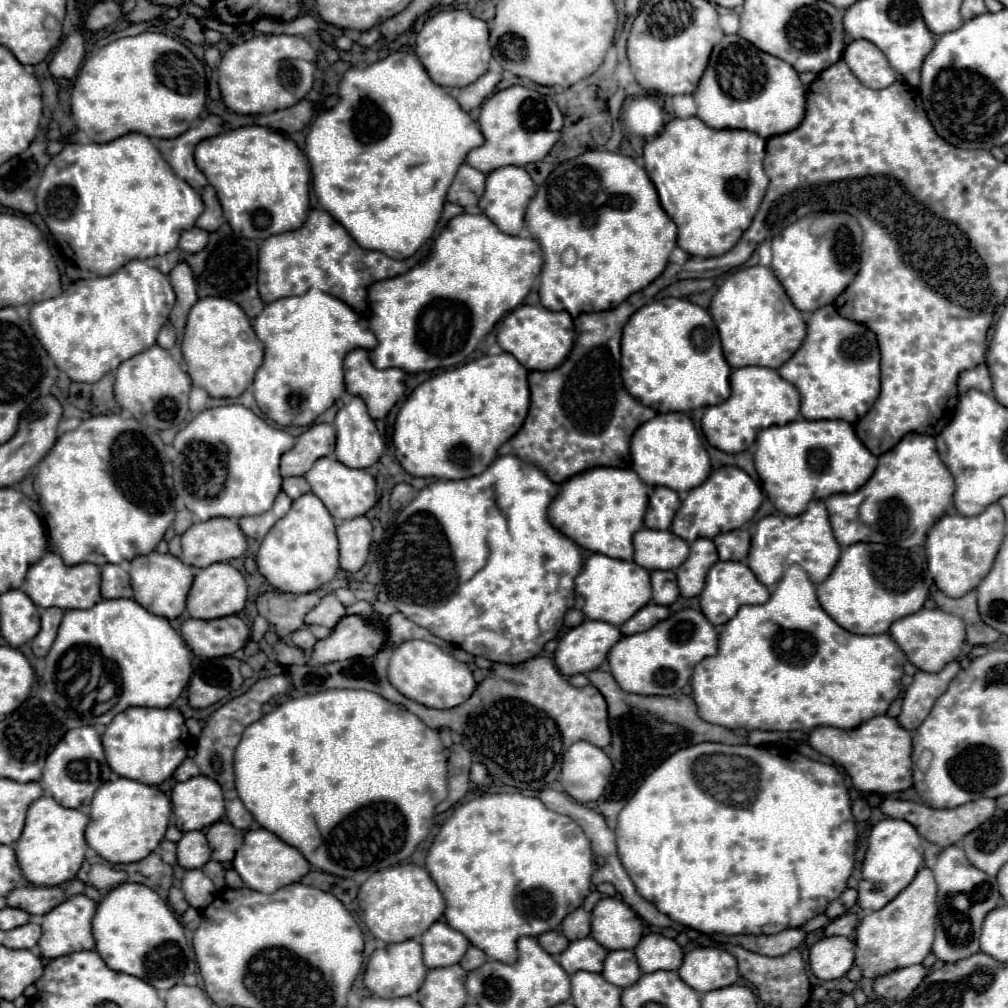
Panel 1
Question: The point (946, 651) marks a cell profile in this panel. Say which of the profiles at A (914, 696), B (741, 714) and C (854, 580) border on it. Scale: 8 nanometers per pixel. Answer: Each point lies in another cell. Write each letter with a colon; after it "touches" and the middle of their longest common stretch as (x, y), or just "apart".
A: touches (938, 670)
B: touches (896, 644)
C: touches (903, 617)

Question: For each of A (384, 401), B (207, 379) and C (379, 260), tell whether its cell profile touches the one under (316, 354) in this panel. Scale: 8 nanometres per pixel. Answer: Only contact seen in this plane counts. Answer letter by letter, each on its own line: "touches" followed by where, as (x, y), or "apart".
A: touches (342, 365)
B: touches (264, 351)
C: touches (323, 292)

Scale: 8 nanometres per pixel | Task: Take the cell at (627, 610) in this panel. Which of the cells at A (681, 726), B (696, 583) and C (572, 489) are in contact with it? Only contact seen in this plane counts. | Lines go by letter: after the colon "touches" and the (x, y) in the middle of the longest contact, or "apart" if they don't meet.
A: apart
B: apart
C: touches (611, 556)

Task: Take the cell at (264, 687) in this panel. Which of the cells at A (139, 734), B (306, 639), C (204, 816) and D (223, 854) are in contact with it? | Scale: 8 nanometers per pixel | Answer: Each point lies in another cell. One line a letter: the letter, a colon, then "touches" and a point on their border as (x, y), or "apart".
A: touches (177, 767)
B: apart
C: touches (216, 781)
D: touches (231, 824)

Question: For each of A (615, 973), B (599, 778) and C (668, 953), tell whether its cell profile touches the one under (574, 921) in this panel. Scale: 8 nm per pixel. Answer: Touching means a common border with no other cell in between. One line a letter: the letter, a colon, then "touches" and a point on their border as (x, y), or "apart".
A: apart
B: apart
C: apart

